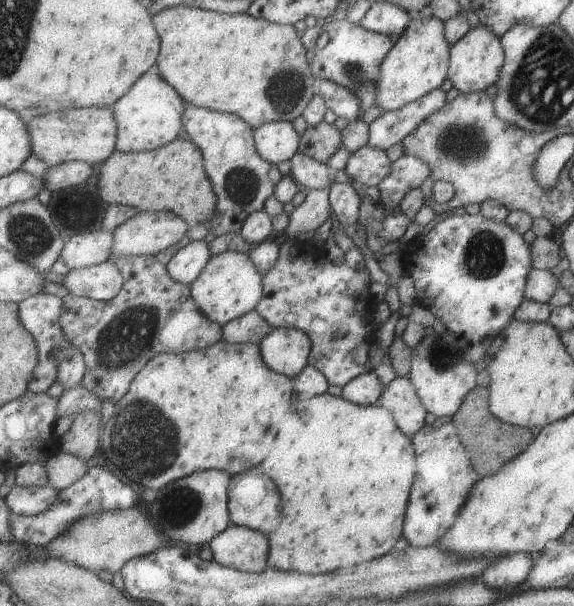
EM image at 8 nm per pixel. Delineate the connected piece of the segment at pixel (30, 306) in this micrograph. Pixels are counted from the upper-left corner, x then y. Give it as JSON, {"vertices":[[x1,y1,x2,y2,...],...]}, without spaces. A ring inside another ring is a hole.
{"vertices":[[38,293,38,295,32,295,32,297,24,299,19,304,19,307,20,317,22,317,24,325,28,327,28,331,34,335,40,349,40,365,32,373,32,379,28,383,28,390,33,393,49,392,52,385,59,381,59,367,61,363,59,355,64,352,64,349,68,349,72,345,61,327,61,318,64,313,64,298,60,299,60,297,55,295]]}

